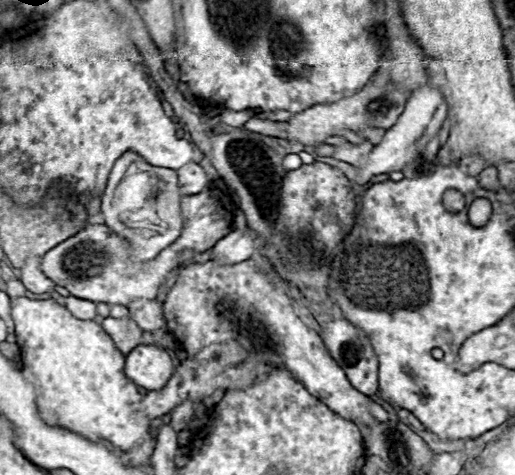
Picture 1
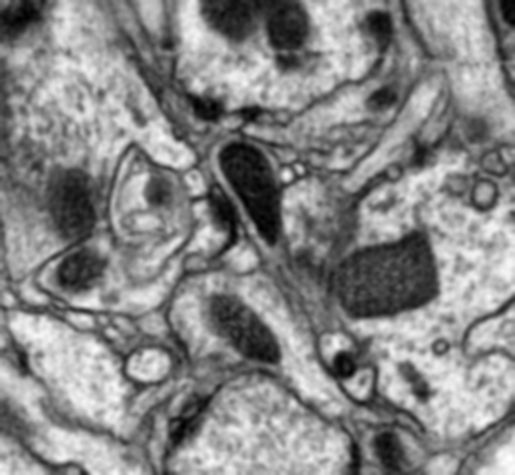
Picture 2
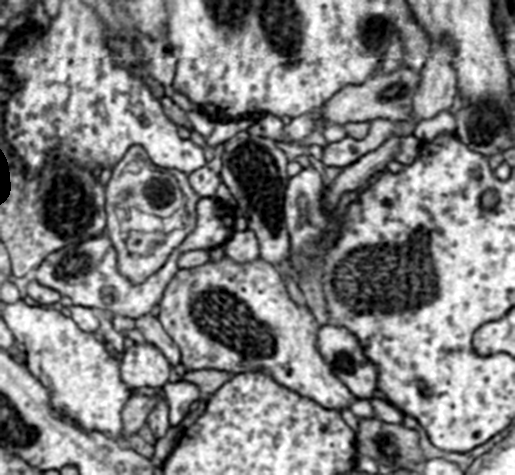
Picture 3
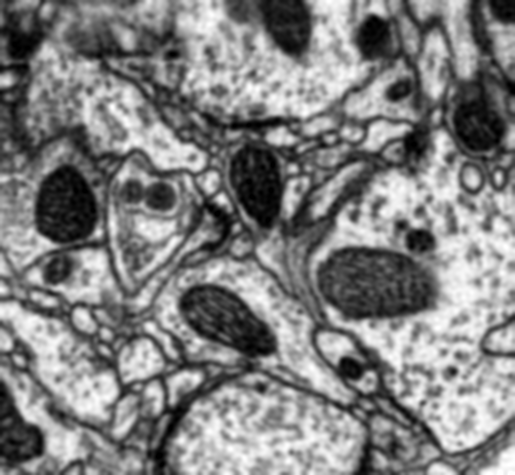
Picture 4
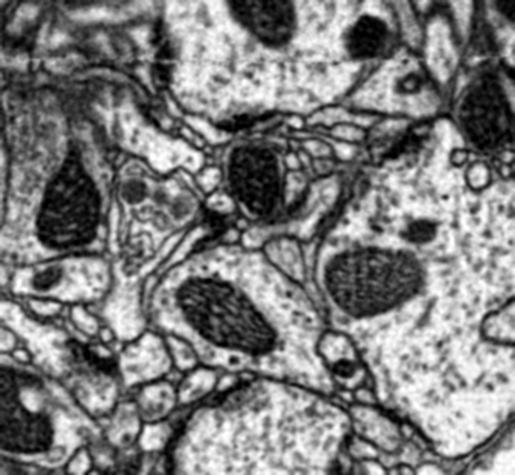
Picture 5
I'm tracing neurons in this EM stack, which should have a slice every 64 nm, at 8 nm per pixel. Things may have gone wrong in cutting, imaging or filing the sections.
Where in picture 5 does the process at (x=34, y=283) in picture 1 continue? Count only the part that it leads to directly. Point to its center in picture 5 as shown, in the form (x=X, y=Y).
(x=48, y=308)

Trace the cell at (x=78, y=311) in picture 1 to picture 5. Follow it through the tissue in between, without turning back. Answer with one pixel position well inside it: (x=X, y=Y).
(x=89, y=323)

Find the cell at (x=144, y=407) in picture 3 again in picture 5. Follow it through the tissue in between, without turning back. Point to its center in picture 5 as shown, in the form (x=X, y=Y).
(x=126, y=422)

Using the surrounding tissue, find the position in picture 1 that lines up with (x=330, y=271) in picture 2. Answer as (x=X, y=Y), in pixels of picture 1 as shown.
(x=332, y=257)

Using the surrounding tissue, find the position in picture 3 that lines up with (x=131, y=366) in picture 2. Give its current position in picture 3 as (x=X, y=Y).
(x=127, y=368)

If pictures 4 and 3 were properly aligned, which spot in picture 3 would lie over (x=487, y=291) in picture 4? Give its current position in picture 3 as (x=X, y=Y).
(x=479, y=281)

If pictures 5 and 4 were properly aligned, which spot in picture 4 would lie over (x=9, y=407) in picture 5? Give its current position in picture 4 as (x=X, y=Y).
(x=8, y=416)

